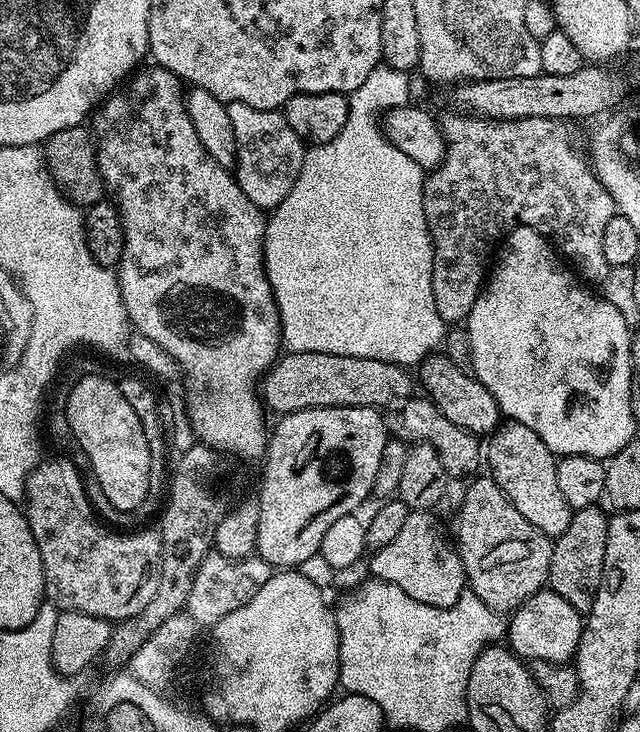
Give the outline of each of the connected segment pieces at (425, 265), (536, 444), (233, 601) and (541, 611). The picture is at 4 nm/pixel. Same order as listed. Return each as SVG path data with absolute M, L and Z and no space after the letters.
M380 63L378 67L370 74L370 78L366 78L366 82L362 82L362 86L358 86L358 90L354 90L348 96L348 117L346 118L346 126L334 138L330 138L330 142L325 144L313 144L304 153L304 161L302 162L302 170L298 174L298 178L294 182L294 186L290 190L290 194L286 194L286 198L282 198L282 202L277 208L271 209L270 215L267 217L268 225L264 231L264 269L268 275L268 281L272 287L272 293L276 299L276 305L280 311L280 339L283 347L288 352L298 351L321 351L322 354L350 355L354 358L372 358L380 359L382 362L398 364L401 366L416 366L420 361L426 359L429 354L435 353L436 348L444 340L444 331L446 325L444 319L438 314L438 310L434 306L434 290L432 289L432 271L434 270L434 250L432 249L432 235L428 229L426 222L426 210L424 209L424 182L426 179L425 169L418 166L418 162L414 162L414 158L410 158L410 154L402 154L402 150L398 150L398 146L394 146L388 141L385 129L376 121L376 115L383 113L390 108L403 108L409 103L408 100L408 80L409 73L402 70L394 70L389 64Z
M515 422L501 423L486 444L486 468L506 498L543 536L555 538L562 535L572 521L573 508L562 498L558 486L557 457L526 426Z
M209 552L198 566L196 576L192 580L186 615L198 626L218 623L222 618L226 618L226 614L230 614L230 610L238 610L238 606L246 603L268 581L273 571L272 565L255 554L244 560L231 560L221 552Z
M541 590L511 613L506 624L506 640L513 652L525 661L545 660L567 665L576 655L576 647L584 633L582 614L566 598L551 590Z

